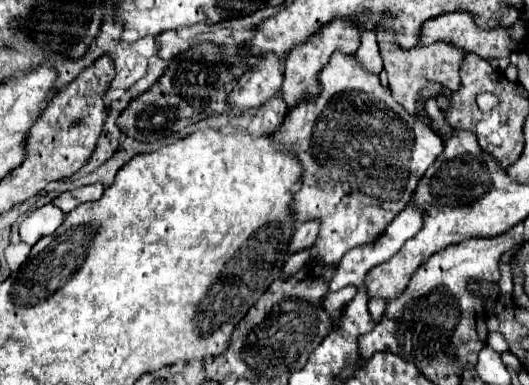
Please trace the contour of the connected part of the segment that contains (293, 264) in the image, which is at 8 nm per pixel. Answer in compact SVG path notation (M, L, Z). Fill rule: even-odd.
M302 250L302 252L296 252L296 254L288 256L284 266L282 266L282 274L290 276L290 272L298 272L298 268L306 266L308 260L310 260L310 252L308 250Z

